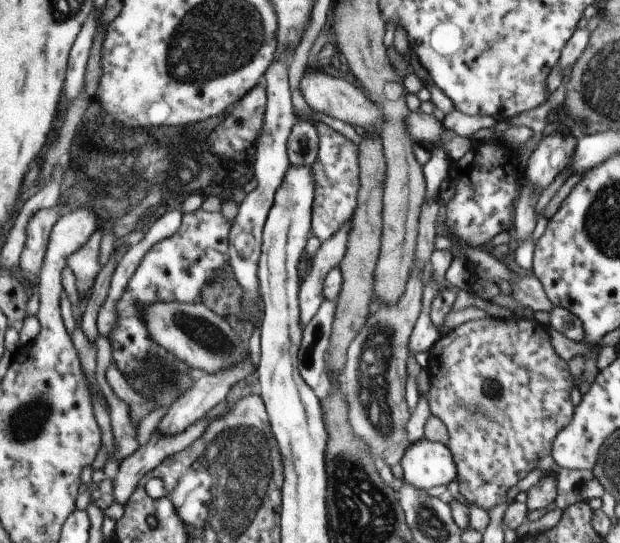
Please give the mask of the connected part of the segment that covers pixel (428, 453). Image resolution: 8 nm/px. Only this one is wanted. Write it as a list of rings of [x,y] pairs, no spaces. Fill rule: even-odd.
[[[425,438],[406,447],[400,466],[404,481],[424,490],[447,485],[455,477],[456,465],[453,465],[449,451],[441,442]]]

